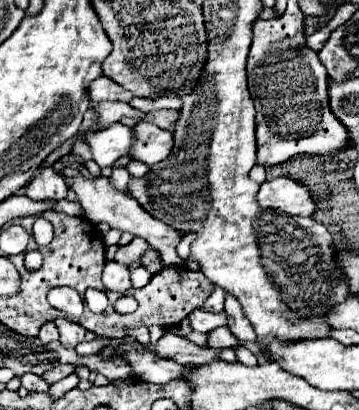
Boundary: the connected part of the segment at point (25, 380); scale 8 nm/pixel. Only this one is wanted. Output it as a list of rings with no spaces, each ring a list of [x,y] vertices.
[[[24,373],[20,377],[20,383],[28,391],[48,391],[50,389],[50,383],[48,381],[44,381],[40,375],[32,375],[32,373]]]

